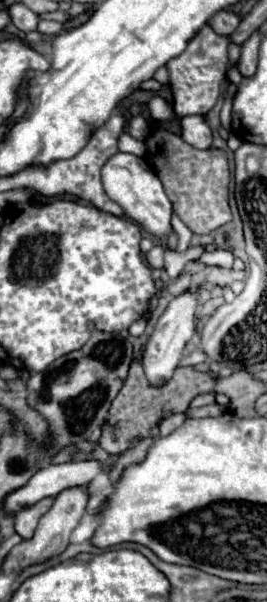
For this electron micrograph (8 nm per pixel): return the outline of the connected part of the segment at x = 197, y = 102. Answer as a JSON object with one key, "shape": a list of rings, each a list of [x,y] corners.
{"shape":[[[204,25],[198,35],[188,43],[182,55],[166,63],[170,71],[170,87],[174,95],[174,113],[178,117],[186,115],[206,115],[220,97],[220,87],[228,71],[228,37],[216,35],[212,27]]]}

